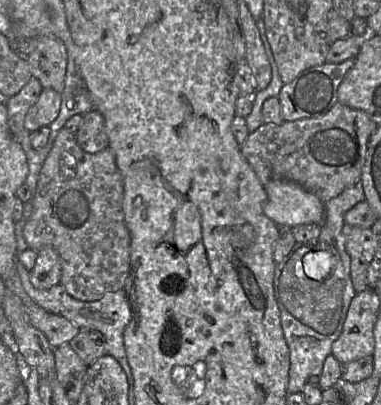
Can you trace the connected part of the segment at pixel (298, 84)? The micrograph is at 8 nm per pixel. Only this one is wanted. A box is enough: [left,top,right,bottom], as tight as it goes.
[279,58,355,121]

